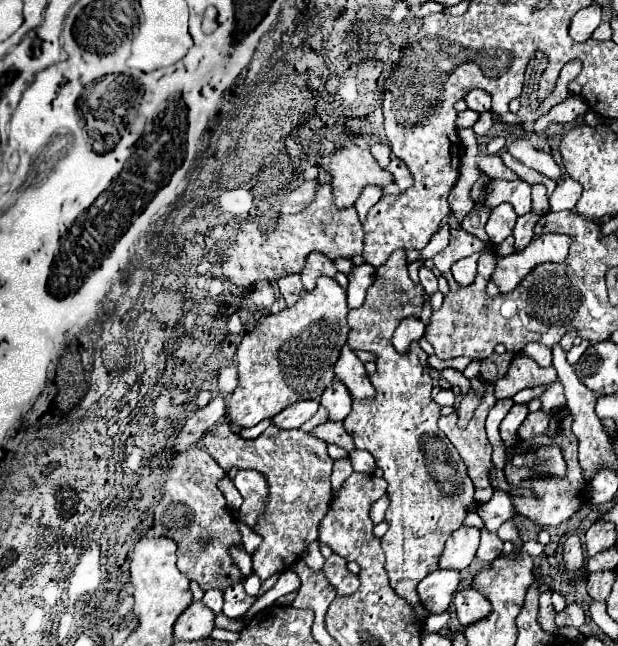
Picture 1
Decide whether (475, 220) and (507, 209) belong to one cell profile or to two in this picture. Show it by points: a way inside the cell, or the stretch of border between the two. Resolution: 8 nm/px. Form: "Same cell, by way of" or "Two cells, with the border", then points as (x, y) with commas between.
Two cells, with the border (491, 209), (491, 215), (489, 216), (487, 223), (485, 224), (485, 232), (487, 233), (489, 240), (496, 247)

